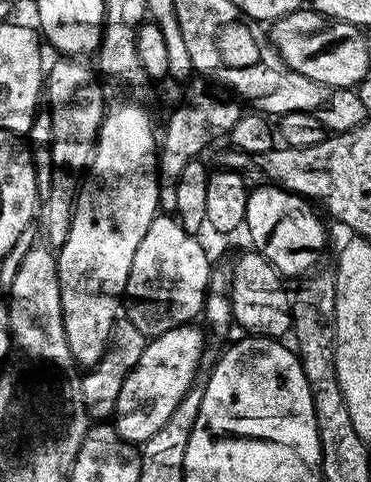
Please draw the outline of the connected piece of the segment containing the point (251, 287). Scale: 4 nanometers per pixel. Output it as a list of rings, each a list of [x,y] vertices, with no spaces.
[[[246,248],[246,251],[235,262],[232,262],[230,266],[230,303],[235,323],[239,327],[242,325],[246,329],[243,331],[247,335],[282,340],[291,333],[290,299],[292,294],[289,289],[285,290],[282,285],[284,285],[284,279],[277,268],[268,260],[264,260],[264,256],[253,248]]]

